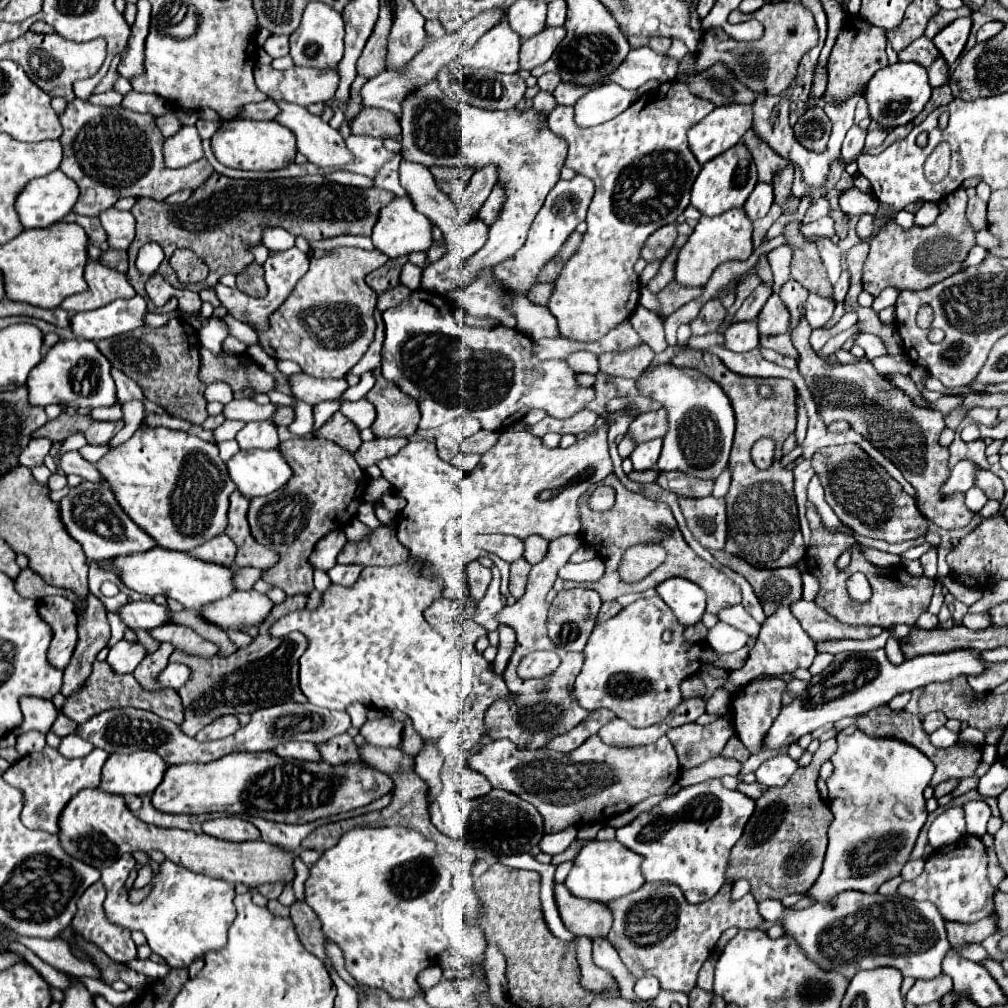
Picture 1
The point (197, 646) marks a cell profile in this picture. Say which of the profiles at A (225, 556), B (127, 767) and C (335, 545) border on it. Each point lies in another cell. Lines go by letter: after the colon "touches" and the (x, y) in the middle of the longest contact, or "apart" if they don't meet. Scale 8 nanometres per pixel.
A: apart
B: apart
C: apart

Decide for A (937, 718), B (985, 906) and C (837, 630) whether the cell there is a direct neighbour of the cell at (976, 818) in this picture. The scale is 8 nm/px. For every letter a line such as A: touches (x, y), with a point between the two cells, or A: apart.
A: apart
B: touches (973, 834)
C: apart

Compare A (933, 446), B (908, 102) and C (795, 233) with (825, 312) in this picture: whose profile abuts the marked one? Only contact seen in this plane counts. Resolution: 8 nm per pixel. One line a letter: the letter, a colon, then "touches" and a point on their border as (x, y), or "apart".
A: touches (808, 321)
B: apart
C: touches (820, 295)

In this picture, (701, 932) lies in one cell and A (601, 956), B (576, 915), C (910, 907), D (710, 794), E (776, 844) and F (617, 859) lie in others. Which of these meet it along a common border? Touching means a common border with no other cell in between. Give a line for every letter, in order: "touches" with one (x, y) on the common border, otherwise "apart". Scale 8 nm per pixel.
A: touches (620, 958)
B: touches (612, 918)
C: touches (760, 913)
D: touches (683, 890)
E: touches (754, 897)
F: touches (625, 895)

